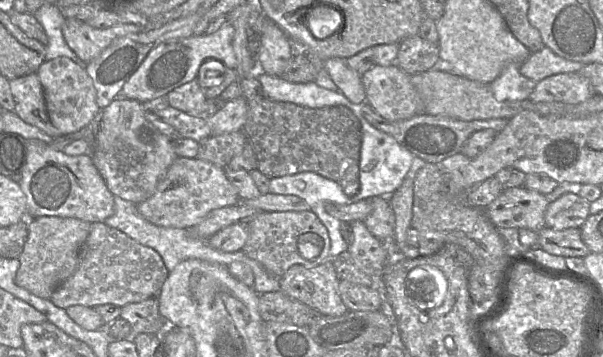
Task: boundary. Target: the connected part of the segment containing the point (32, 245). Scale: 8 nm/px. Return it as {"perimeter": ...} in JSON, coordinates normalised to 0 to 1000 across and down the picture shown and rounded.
{"perimeter":[[[68,605],[46,613],[46,664],[32,717],[27,796],[61,832],[83,838],[91,810],[128,754],[133,695],[148,658],[149,627],[121,608]]]}

